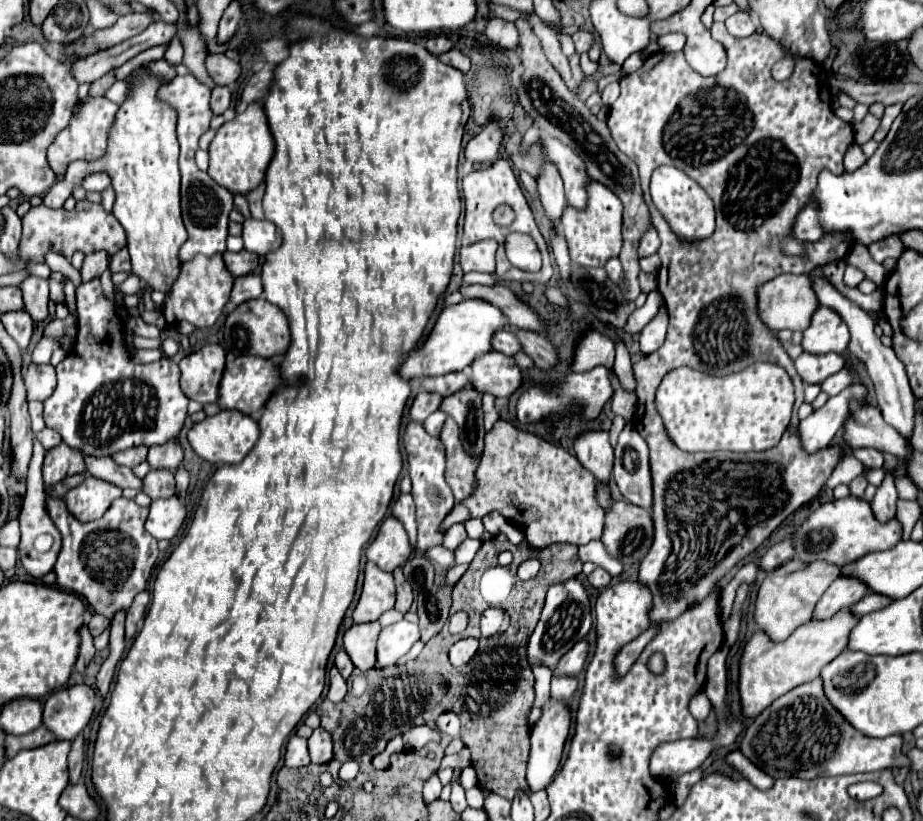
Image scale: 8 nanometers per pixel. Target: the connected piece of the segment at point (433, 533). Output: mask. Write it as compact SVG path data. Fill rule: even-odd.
M409 423L405 427L405 435L403 435L403 445L407 451L407 463L409 463L409 477L413 483L413 499L417 505L417 555L424 555L427 547L439 545L441 543L441 535L437 533L439 523L445 519L445 515L453 509L455 499L451 489L447 487L445 479L443 479L443 471L445 471L445 451L443 445L439 441L439 437L431 437L425 433L421 423Z

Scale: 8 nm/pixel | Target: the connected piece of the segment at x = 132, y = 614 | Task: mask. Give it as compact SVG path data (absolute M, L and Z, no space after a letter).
M143 591L135 597L131 609L126 611L126 620L125 620L125 638L131 639L134 638L139 621L145 617L145 609L147 609L147 603L149 603L149 593Z

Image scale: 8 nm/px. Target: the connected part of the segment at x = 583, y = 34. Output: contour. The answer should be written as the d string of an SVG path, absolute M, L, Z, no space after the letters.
M577 31L577 33L573 35L573 41L575 41L577 53L585 53L585 51L589 51L589 47L591 47L591 43L593 43L593 35L587 33L587 31Z

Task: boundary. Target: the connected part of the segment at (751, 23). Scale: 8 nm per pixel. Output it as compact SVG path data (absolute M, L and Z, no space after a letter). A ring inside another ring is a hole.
M737 11L735 15L727 17L725 25L727 25L727 31L731 35L737 35L737 37L747 37L747 35L753 35L757 31L755 19L749 13L743 13L743 11Z

